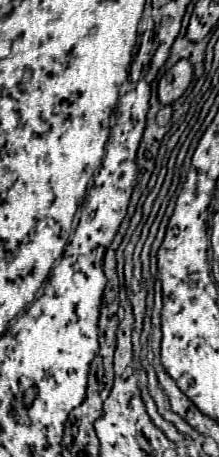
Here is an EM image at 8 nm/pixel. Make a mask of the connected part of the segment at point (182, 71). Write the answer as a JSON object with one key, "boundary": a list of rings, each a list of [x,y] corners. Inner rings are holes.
{"boundary":[[[187,59],[177,61],[175,67],[171,67],[159,81],[159,101],[163,105],[171,105],[173,101],[177,101],[191,85],[191,79],[193,79],[191,63]]]}

